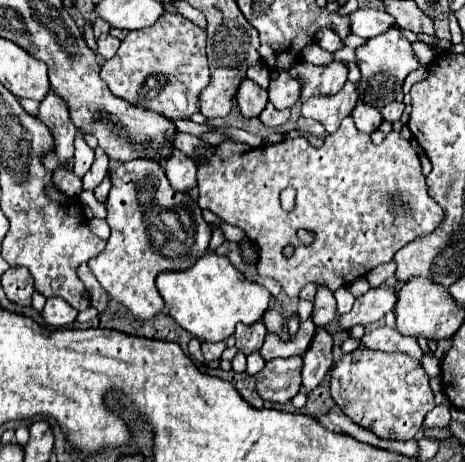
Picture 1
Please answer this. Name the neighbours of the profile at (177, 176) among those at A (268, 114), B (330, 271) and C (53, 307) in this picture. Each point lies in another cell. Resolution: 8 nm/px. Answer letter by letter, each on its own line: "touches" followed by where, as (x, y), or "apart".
A: apart
B: touches (196, 174)
C: apart

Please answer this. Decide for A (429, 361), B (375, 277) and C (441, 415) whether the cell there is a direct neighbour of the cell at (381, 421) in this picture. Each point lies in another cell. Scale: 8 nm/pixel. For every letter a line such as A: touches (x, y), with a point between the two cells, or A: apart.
A: touches (423, 369)
B: apart
C: touches (427, 415)

